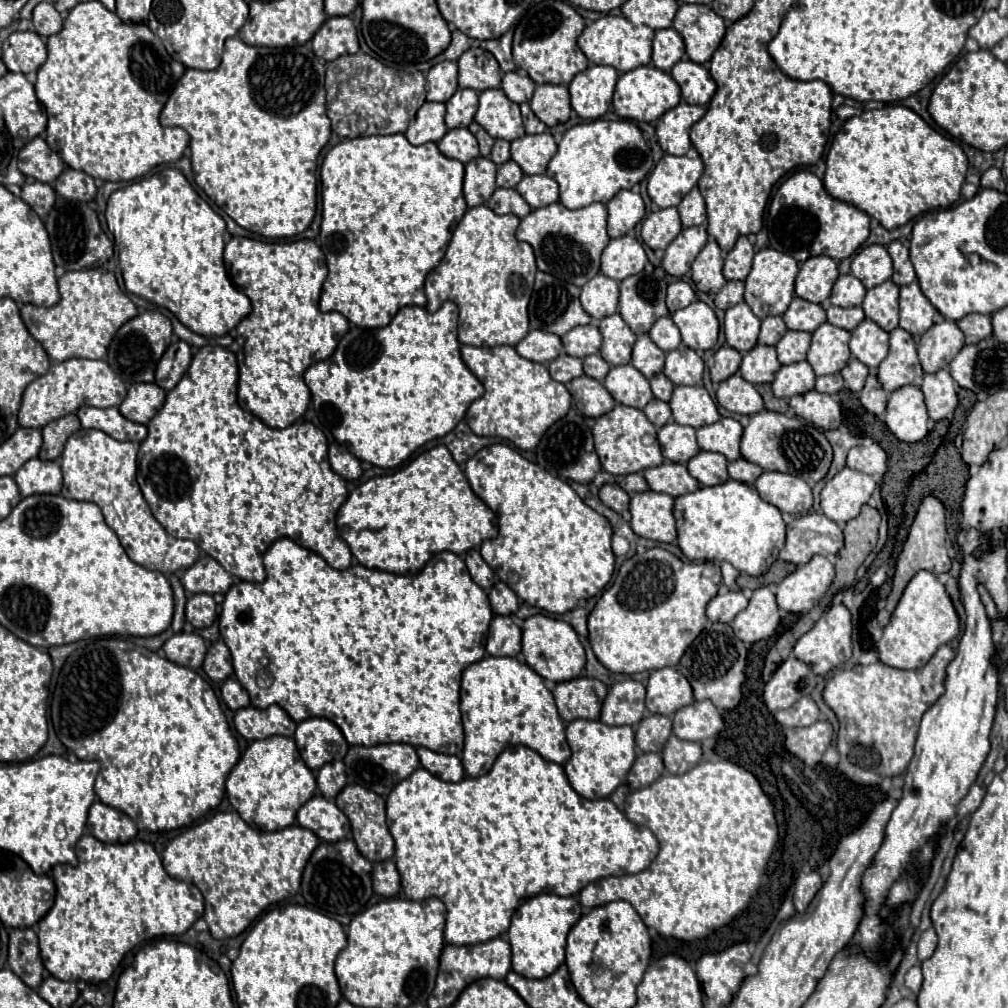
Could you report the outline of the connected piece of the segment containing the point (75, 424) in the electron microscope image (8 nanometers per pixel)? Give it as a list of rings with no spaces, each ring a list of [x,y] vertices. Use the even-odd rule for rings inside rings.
[[[65,415],[61,419],[51,421],[45,425],[43,431],[43,447],[39,451],[39,459],[57,459],[65,447],[69,435],[81,429],[81,423],[75,415]]]

